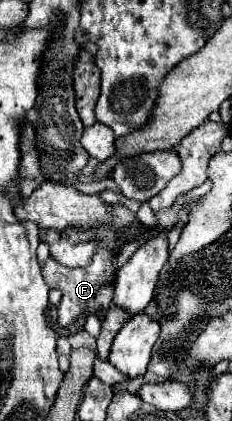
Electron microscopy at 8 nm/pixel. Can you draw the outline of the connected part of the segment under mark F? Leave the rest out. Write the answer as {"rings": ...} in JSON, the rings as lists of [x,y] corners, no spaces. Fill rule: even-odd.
{"rings":[[[97,251],[97,255],[93,255],[91,263],[83,269],[69,269],[69,267],[59,265],[51,257],[47,259],[47,263],[43,267],[43,279],[49,287],[59,289],[63,293],[63,299],[57,307],[61,327],[67,327],[79,315],[93,313],[101,307],[111,307],[113,287],[115,287],[115,257],[117,255],[113,255],[113,251]]]}

